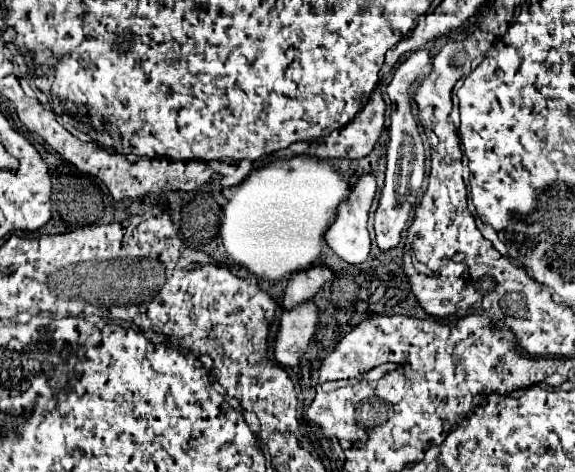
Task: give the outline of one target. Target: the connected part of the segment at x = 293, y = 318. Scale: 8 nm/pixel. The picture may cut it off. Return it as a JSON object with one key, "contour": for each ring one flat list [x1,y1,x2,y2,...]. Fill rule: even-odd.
{"contour":[[315,301,285,311,281,315,279,333,275,339,275,359,285,367,297,367,301,363,297,357,307,351,317,331,317,323,319,307,315,305]]}

